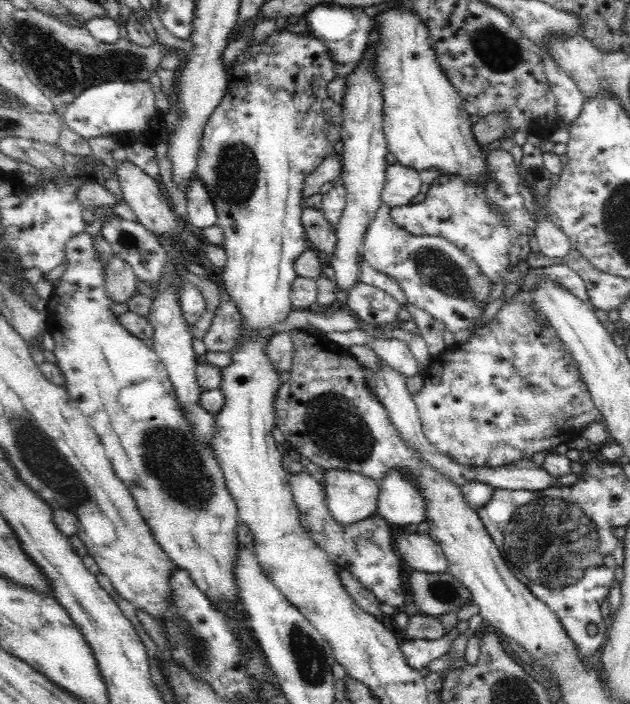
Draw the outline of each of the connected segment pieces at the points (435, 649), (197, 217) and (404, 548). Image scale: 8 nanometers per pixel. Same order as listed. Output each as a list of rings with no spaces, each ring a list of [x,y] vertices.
[[[454,625],[452,630],[439,640],[403,640],[401,643],[401,652],[408,666],[419,671],[422,670],[424,666],[428,666],[428,663],[432,662],[432,660],[447,654],[452,642],[460,637],[461,634],[462,633],[458,631],[457,625]]]
[[[194,177],[187,186],[186,192],[188,220],[196,228],[207,228],[216,225],[217,214],[214,203],[210,200],[208,189],[198,177]]]
[[[398,528],[394,531],[393,544],[404,565],[420,572],[448,572],[444,551],[429,534],[410,533]]]

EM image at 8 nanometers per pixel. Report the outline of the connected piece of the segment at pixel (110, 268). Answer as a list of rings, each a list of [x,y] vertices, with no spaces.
[[[117,254],[104,266],[104,288],[111,302],[126,305],[132,294],[138,290],[136,273]]]

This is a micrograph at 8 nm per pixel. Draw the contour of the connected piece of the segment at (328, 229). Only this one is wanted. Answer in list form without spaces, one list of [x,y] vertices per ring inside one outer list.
[[[305,207],[301,212],[302,225],[307,239],[317,248],[325,262],[331,260],[336,246],[336,230],[328,223],[321,209]]]

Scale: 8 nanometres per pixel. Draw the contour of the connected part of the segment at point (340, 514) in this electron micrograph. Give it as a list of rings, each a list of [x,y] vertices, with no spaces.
[[[330,469],[316,471],[326,493],[326,506],[340,526],[356,525],[376,514],[379,485],[357,472]]]

